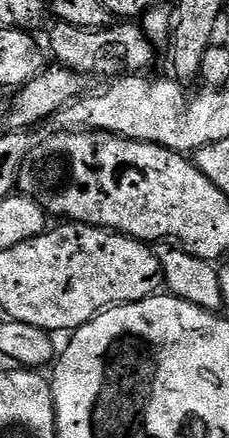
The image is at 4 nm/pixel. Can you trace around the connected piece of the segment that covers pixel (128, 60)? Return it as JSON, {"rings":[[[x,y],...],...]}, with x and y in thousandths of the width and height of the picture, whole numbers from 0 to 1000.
{"rings":[[[520,48],[476,62],[441,62],[432,68],[354,66],[336,57],[227,50],[227,62],[205,71],[201,105],[245,126],[271,151],[336,162],[367,176],[393,171],[485,171],[467,176],[520,176],[541,167],[624,167],[655,148],[681,110],[642,89],[620,59],[590,48]]]}

